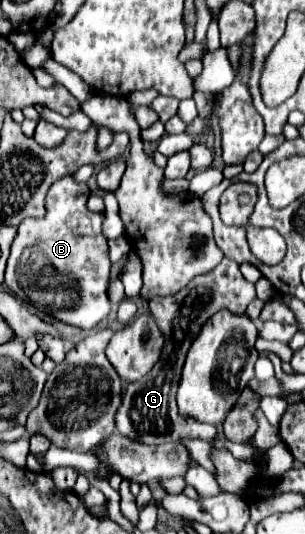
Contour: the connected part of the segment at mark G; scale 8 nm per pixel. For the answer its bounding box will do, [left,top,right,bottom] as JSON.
[116,258,256,444]

